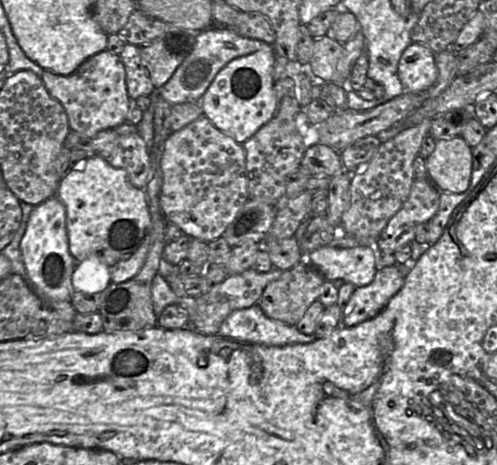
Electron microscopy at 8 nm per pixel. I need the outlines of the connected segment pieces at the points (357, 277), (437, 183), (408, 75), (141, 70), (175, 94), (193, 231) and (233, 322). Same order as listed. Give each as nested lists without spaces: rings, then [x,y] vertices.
[[[324,246],[305,255],[304,259],[327,281],[341,279],[355,288],[370,284],[377,272],[374,246]]]
[[[462,137],[437,140],[426,168],[428,179],[440,192],[463,193],[471,180],[471,147]]]
[[[412,42],[398,63],[398,77],[406,92],[427,90],[437,77],[435,55],[427,46]]]
[[[126,43],[119,54],[126,72],[127,92],[132,101],[143,95],[151,95],[156,88],[150,73],[143,64],[140,46]]]
[[[209,27],[196,37],[189,56],[176,69],[171,78],[161,88],[160,96],[171,105],[200,103],[206,90],[218,72],[235,58],[247,56],[257,51],[274,51],[273,45],[241,36],[234,28]]]
[[[204,114],[167,138],[160,167],[163,174],[160,208],[168,222],[176,224],[184,235],[193,239],[208,243],[222,237],[249,199],[243,146],[215,127]]]
[[[257,304],[233,311],[221,324],[218,335],[261,346],[308,344],[316,340],[314,335],[300,333],[296,326],[268,318]]]

